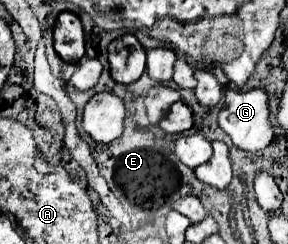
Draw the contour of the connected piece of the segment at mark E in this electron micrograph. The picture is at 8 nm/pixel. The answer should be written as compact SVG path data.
M105 66L97 86L93 88L93 92L85 92L85 96L89 98L91 94L97 92L113 92L117 94L127 108L127 116L125 116L125 130L123 134L113 140L111 144L97 144L93 148L93 156L101 168L101 174L113 184L117 184L123 194L127 196L127 200L131 204L143 206L145 210L153 210L159 212L159 216L167 214L171 210L171 204L181 198L181 196L197 196L201 198L205 210L213 216L213 218L225 218L225 210L233 210L233 212L243 212L255 206L257 198L245 198L243 188L237 186L229 186L227 190L217 190L213 186L207 186L205 182L199 182L197 176L193 174L191 168L187 168L185 164L181 164L181 160L175 156L175 146L173 146L173 138L163 134L157 126L153 126L147 120L147 112L143 106L143 100L149 92L149 88L157 84L153 78L149 78L147 74L143 74L135 84L115 84L115 80L109 76L109 66Z

